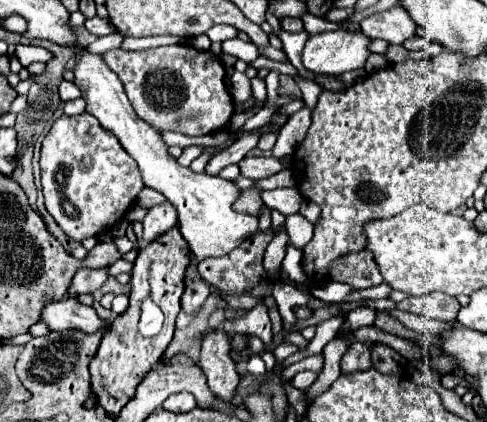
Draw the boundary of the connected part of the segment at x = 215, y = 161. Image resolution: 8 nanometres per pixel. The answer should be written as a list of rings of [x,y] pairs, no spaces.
[[[254,132],[254,134],[244,134],[244,136],[238,138],[228,150],[216,154],[216,156],[206,164],[206,170],[204,170],[204,172],[210,174],[210,176],[218,176],[218,172],[220,172],[224,166],[228,166],[228,164],[238,164],[238,162],[248,154],[248,150],[256,146],[256,142],[258,142],[258,134],[256,134],[256,132]]]

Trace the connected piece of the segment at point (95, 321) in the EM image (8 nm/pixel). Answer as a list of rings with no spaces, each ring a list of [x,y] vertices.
[[[70,296],[54,304],[48,304],[42,310],[40,322],[44,322],[50,330],[80,328],[86,334],[92,334],[102,326],[102,320],[98,318],[92,306],[84,306],[76,298],[70,298]]]

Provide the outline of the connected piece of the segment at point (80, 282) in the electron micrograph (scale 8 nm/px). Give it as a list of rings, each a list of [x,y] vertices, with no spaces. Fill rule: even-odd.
[[[106,266],[106,268],[80,268],[74,274],[74,280],[68,288],[68,294],[70,296],[92,294],[94,290],[98,290],[110,278],[108,270],[110,270],[110,266]]]

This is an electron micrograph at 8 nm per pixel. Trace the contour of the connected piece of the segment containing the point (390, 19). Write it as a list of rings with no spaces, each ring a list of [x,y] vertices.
[[[400,6],[366,16],[360,22],[360,28],[362,32],[366,32],[366,36],[382,38],[390,44],[404,44],[408,38],[416,36],[414,20],[410,20],[410,14]]]

